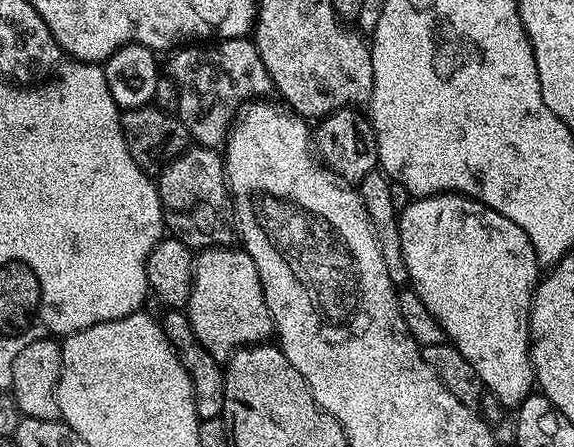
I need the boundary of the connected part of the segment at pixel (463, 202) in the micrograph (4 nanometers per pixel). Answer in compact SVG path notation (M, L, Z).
M441 194L413 199L399 213L399 224L404 266L408 272L411 291L416 292L418 298L422 298L426 310L430 310L430 314L434 314L434 318L438 318L445 337L460 351L462 358L466 358L470 362L470 366L474 366L474 370L478 374L478 378L484 383L485 389L491 395L493 392L506 407L512 408L511 410L519 409L522 401L530 395L534 388L534 373L530 355L530 317L532 314L532 295L536 293L536 285L538 283L538 275L536 276L538 261L536 251L526 234L526 230L522 230L522 226L518 226L510 218L498 214L498 210L486 206L482 201L475 200L472 196L463 194Z

